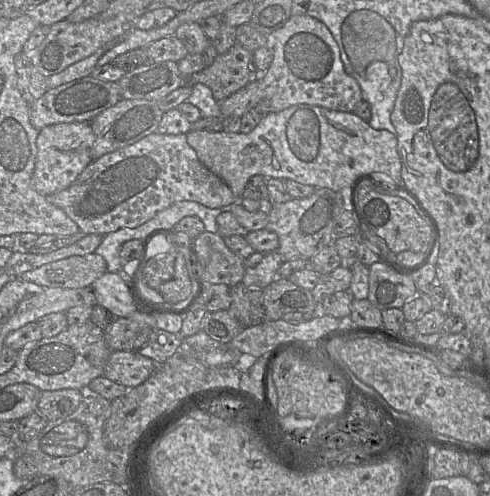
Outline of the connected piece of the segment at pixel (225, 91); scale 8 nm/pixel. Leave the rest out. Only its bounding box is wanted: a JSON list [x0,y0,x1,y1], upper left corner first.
[184,43,260,102]

